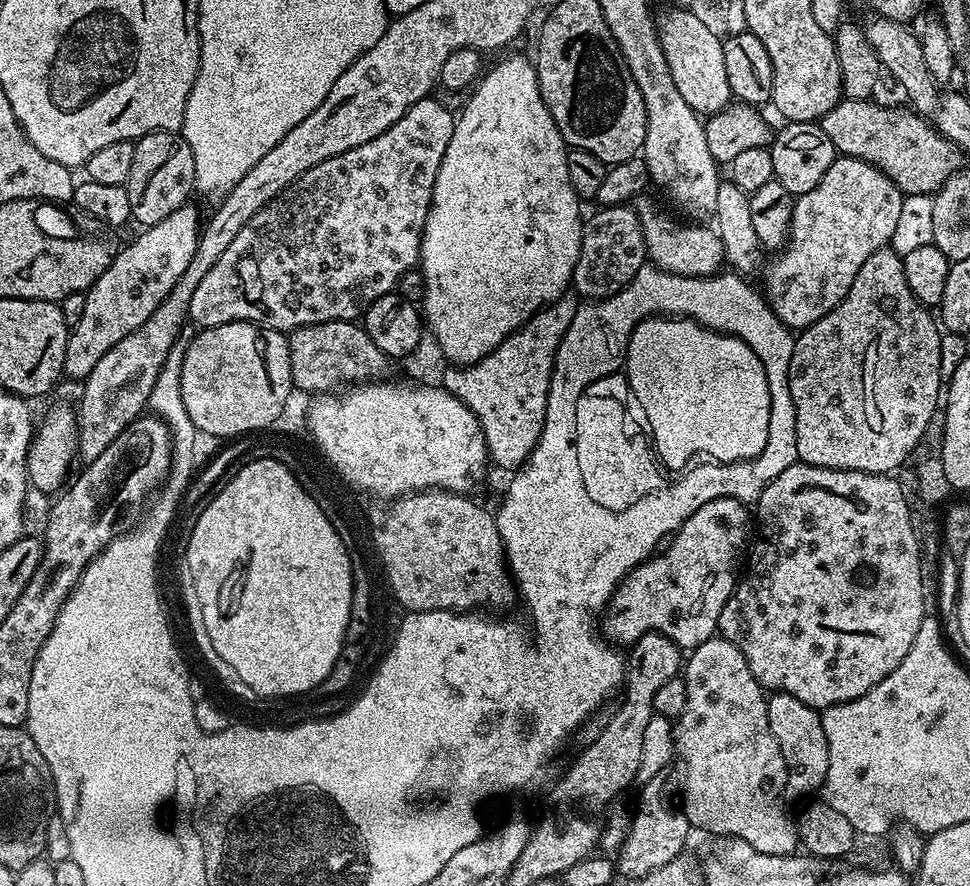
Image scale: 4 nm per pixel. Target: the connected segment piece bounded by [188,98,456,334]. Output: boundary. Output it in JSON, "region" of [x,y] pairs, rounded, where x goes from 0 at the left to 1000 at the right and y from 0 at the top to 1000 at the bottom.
{"region":[[[438,111],[427,115],[402,147],[390,151],[390,156],[381,156],[373,165],[365,165],[365,169],[357,169],[357,174],[348,174],[344,178],[336,178],[336,183],[328,183],[320,192],[315,192],[302,205],[294,217],[281,223],[249,260],[245,260],[245,269],[233,278],[229,291],[216,300],[212,314],[204,318],[204,327],[196,336],[194,347],[194,361],[202,365],[203,371],[229,368],[238,361],[253,361],[259,366],[268,366],[272,370],[281,370],[284,375],[294,377],[311,368],[331,366],[332,363],[344,363],[345,361],[366,362],[374,358],[375,351],[390,336],[394,336],[399,330],[405,328],[411,322],[414,309],[419,309],[424,302],[430,301],[433,296],[433,270],[437,263],[439,242],[443,237],[443,223],[447,214],[447,201],[452,196],[452,187],[456,187],[456,178],[460,174],[460,165],[464,165],[464,151],[468,151],[470,141],[467,128],[462,128],[458,117],[453,117],[446,111]]]}

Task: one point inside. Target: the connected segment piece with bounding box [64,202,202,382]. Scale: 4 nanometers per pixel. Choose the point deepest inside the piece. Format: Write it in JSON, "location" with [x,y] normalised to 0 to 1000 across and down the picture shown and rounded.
{"location":[144,313]}

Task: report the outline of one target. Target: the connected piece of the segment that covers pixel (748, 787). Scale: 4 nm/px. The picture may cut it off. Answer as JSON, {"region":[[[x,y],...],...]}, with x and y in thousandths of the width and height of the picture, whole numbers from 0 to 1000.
{"region":[[[739,716],[732,719],[728,725],[712,733],[708,737],[707,748],[703,754],[703,766],[707,770],[707,797],[701,808],[696,809],[693,823],[693,842],[699,858],[705,861],[703,870],[703,911],[710,931],[714,936],[723,935],[726,939],[735,939],[735,945],[745,946],[756,944],[765,950],[773,950],[777,959],[786,964],[795,966],[814,966],[823,957],[823,930],[820,924],[808,921],[808,903],[810,904],[810,860],[806,856],[806,847],[802,842],[802,836],[798,834],[798,828],[794,828],[794,810],[792,809],[792,786],[789,778],[773,761],[773,752],[769,752],[769,743],[765,743],[765,734],[757,729],[757,725],[747,722],[745,718]]]}

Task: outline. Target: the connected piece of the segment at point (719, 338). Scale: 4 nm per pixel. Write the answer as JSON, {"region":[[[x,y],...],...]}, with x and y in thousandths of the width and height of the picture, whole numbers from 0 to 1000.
{"region":[[[677,354],[668,358],[658,366],[653,372],[647,384],[646,400],[644,402],[643,427],[646,431],[647,440],[653,445],[655,457],[660,465],[668,465],[670,479],[676,488],[678,506],[693,526],[701,526],[709,512],[718,508],[728,508],[738,512],[743,523],[763,523],[766,519],[775,519],[786,510],[790,503],[791,491],[794,481],[794,440],[793,432],[790,431],[790,418],[786,414],[786,409],[777,400],[777,395],[770,391],[764,383],[759,379],[752,379],[747,376],[739,375],[737,371],[729,370],[721,362],[713,362],[703,357],[686,358]]]}

